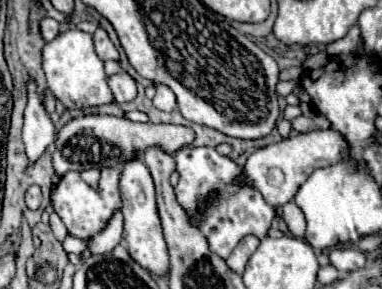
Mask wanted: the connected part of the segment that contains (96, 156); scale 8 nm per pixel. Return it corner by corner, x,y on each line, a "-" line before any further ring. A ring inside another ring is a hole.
81,115
71,119
69,123
65,123
55,139
55,151
53,151
53,169
59,177
63,177
67,171
87,171
87,169
103,169
103,167
121,167
125,161
129,161
135,155
141,155
147,147
151,145
159,145
163,151
167,153
175,153
177,149
193,143
195,139
195,131
189,127
181,127
181,125
155,125
155,123
133,123
129,119
123,117
111,117
111,115

